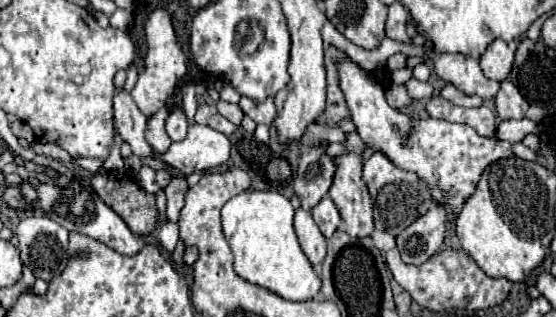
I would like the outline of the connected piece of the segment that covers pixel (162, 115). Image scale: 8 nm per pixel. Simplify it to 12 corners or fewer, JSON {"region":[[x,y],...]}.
{"region":[[168,110],[148,116],[146,140],[164,154],[172,144],[166,134]]}

